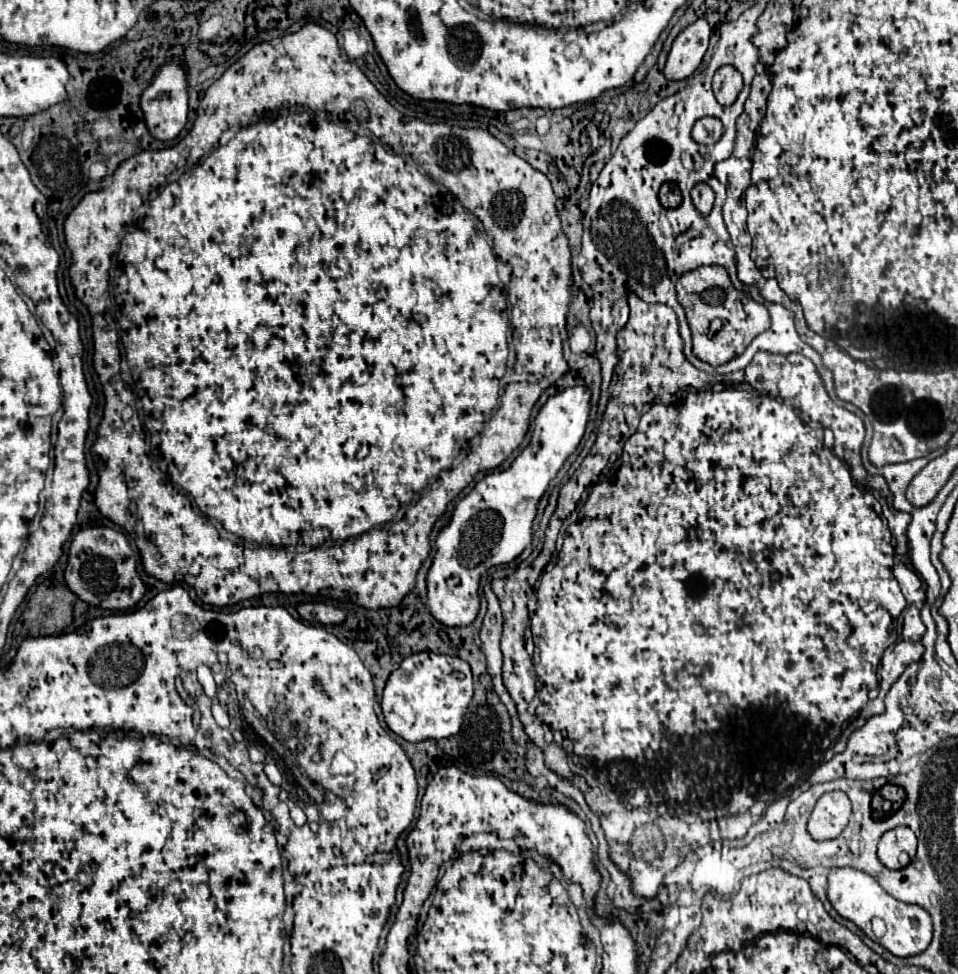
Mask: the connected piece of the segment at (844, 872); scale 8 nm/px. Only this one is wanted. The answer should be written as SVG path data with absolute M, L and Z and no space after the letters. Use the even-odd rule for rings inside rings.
M835 868L829 872L829 900L833 904L833 908L847 920L855 922L871 940L879 942L883 948L887 948L889 952L893 952L895 956L907 958L907 956L915 956L919 952L923 952L933 936L933 926L931 926L931 916L925 908L917 906L917 904L905 904L901 900L895 900L893 896L889 896L879 882L861 872L861 870L853 870L853 868ZM879 916L885 920L887 924L887 932L883 938L875 938L873 930L871 930L871 918Z

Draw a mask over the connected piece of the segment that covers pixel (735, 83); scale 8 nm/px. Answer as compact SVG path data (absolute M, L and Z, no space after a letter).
M721 66L713 76L713 94L719 104L731 106L743 88L743 78L733 66Z

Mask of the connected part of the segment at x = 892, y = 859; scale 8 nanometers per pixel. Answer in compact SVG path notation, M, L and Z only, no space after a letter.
M899 826L893 830L887 830L881 840L879 840L879 850L877 856L879 860L891 868L891 870L899 870L899 854L907 852L911 858L915 856L915 848L917 848L917 838L913 834L911 828L907 826Z

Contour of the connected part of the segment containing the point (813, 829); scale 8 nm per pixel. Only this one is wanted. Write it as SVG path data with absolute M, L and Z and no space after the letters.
M833 790L817 800L807 830L815 840L833 840L843 832L843 828L849 822L849 816L849 798L841 790Z

